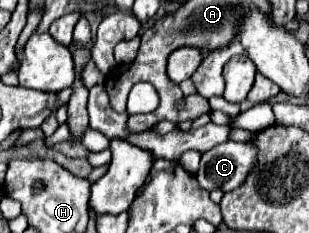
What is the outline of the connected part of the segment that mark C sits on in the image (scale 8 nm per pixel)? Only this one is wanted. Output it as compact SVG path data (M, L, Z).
M226 141L202 153L200 169L196 173L200 187L206 191L232 191L240 187L258 161L258 147L252 143Z

